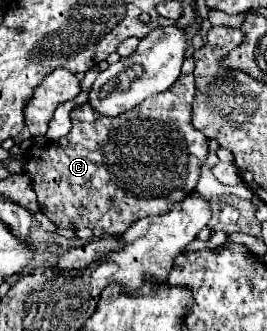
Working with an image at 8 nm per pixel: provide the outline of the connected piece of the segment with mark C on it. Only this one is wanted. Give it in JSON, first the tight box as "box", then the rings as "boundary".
{"box":[22,74,208,234],"boundary":[[[180,74],[180,78],[162,94],[154,94],[150,98],[146,98],[140,106],[132,108],[130,112],[124,112],[122,116],[116,116],[116,118],[108,118],[108,116],[102,116],[98,112],[94,112],[88,104],[78,104],[72,112],[70,112],[70,120],[72,120],[72,130],[58,138],[58,140],[48,140],[44,146],[40,144],[32,144],[22,156],[24,156],[24,172],[30,176],[32,180],[32,188],[38,196],[38,206],[42,208],[42,212],[58,226],[58,228],[72,228],[72,230],[78,230],[78,228],[90,228],[90,230],[96,230],[100,228],[102,232],[106,234],[122,234],[130,224],[134,224],[136,220],[140,218],[146,218],[146,216],[158,216],[158,214],[166,214],[176,202],[184,200],[186,194],[190,194],[196,184],[198,184],[198,178],[200,178],[200,168],[204,166],[206,162],[206,156],[208,156],[208,140],[202,132],[198,132],[194,126],[192,126],[192,98],[194,98],[194,76],[192,74]]]}

